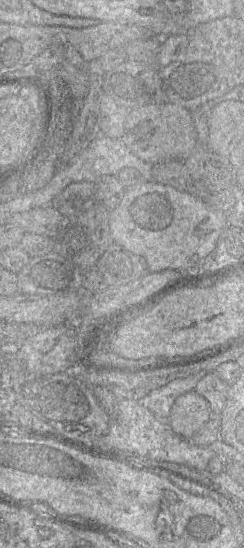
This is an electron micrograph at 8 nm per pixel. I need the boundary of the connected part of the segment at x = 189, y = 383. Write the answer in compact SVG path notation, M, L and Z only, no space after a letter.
M206 370L186 378L175 379L168 384L154 389L140 399L140 403L149 409L156 418L168 421L175 400L182 394L195 390L197 383L207 374Z

